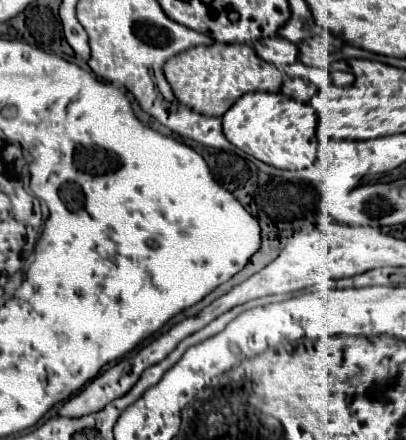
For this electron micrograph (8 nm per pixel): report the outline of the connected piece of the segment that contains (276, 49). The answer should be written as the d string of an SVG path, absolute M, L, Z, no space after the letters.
M267 37L267 39L259 39L253 43L255 51L259 53L259 57L263 57L265 61L277 65L277 67L285 67L291 65L299 59L299 49L297 45L293 45L291 41L283 39L283 37Z

